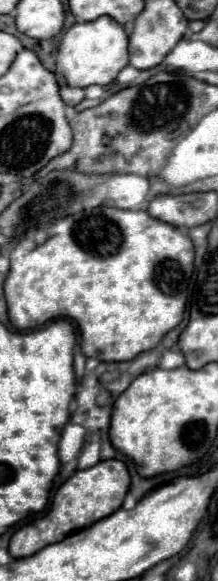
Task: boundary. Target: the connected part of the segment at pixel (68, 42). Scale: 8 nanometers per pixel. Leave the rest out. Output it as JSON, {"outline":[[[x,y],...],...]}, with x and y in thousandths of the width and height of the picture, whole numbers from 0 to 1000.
{"outline":[[[459,28],[450,34],[339,41],[330,48],[312,48],[275,72],[257,100],[257,120],[303,134],[312,145],[358,151],[394,151],[413,145],[505,145],[578,110],[587,59],[578,48],[505,28]]]}

